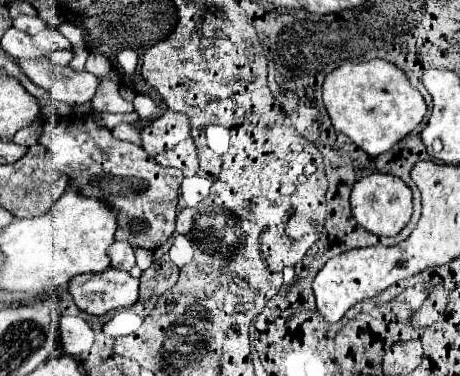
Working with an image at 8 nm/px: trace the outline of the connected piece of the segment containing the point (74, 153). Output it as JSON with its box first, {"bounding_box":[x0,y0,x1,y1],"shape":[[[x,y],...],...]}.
{"bounding_box":[41,115,183,249],"shape":[[[67,115],[61,117],[59,123],[47,123],[41,135],[41,145],[47,149],[47,167],[67,173],[69,183],[77,185],[83,195],[93,195],[99,199],[109,201],[113,207],[119,209],[119,239],[129,241],[133,247],[143,249],[157,249],[165,243],[175,231],[175,217],[177,217],[177,195],[183,181],[183,173],[173,167],[161,167],[151,155],[147,155],[141,147],[129,141],[119,141],[111,135],[109,129],[97,125],[91,115]]]}

